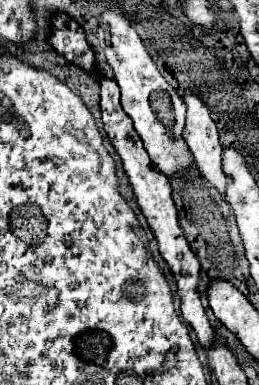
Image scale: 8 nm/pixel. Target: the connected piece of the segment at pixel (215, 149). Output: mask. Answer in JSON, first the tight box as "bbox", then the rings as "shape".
{"bbox":[183,87,229,193],"shape":[[[191,87],[185,89],[183,103],[187,107],[187,123],[183,139],[189,151],[193,153],[203,179],[223,193],[229,179],[225,179],[225,173],[221,169],[223,147],[219,143],[215,121],[211,119],[207,105],[197,97],[197,93]]]}

